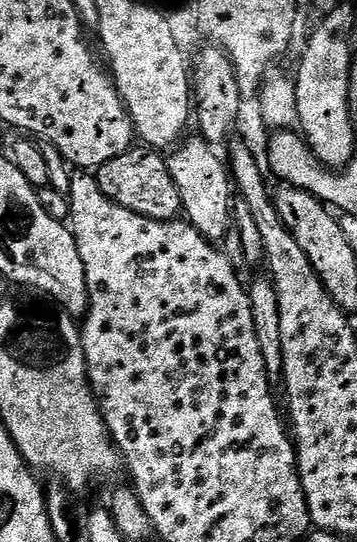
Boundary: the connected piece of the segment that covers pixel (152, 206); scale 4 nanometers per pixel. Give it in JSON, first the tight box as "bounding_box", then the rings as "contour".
{"bounding_box":[95,148,182,222],"contour":[[[134,148],[115,156],[115,160],[107,160],[107,164],[97,167],[95,177],[110,200],[139,216],[167,222],[182,213],[179,188],[171,178],[168,161],[152,148]]]}

